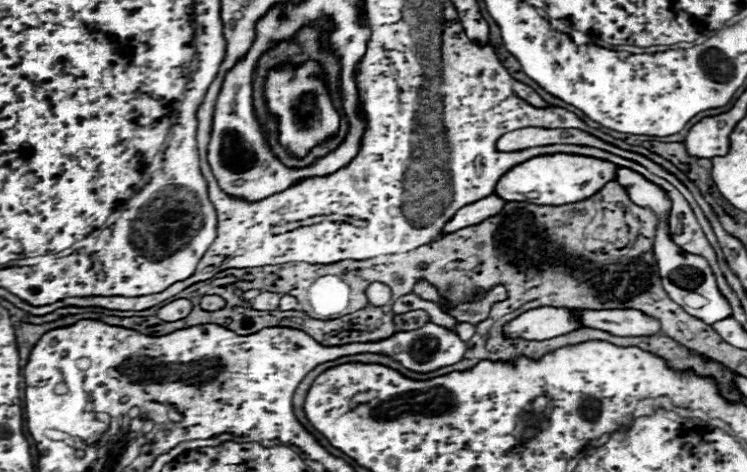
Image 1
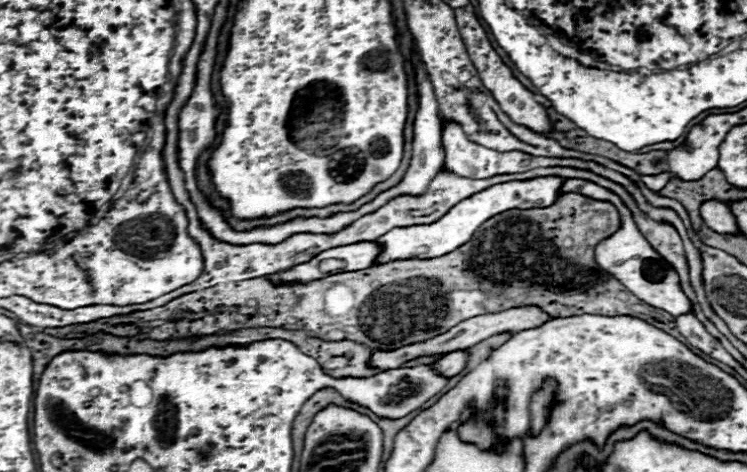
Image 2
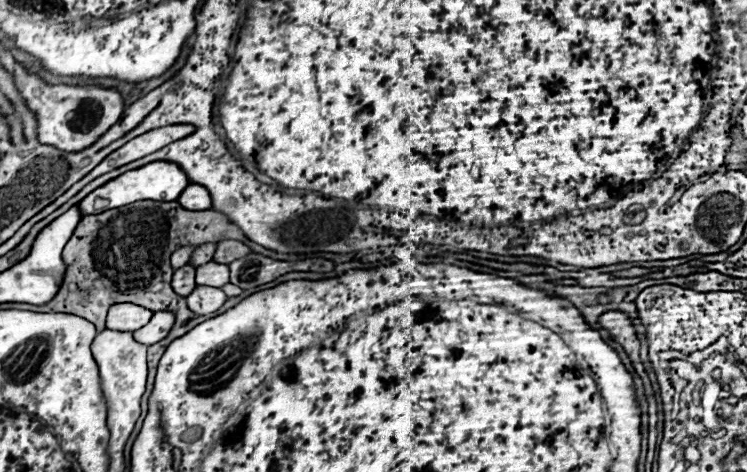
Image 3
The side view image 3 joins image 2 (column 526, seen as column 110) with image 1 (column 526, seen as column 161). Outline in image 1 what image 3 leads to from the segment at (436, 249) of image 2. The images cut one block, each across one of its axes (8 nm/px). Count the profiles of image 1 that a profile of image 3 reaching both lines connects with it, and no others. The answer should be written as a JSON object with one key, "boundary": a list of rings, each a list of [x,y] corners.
{"boundary":[[[552,154],[552,156],[540,156],[540,158],[530,158],[530,162],[522,162],[514,166],[514,170],[508,170],[500,180],[498,186],[494,188],[494,194],[506,202],[532,202],[538,206],[564,206],[564,204],[574,204],[580,200],[586,200],[594,196],[606,182],[614,180],[618,166],[610,164],[606,160],[590,158],[590,156],[576,156],[576,154]]]}

